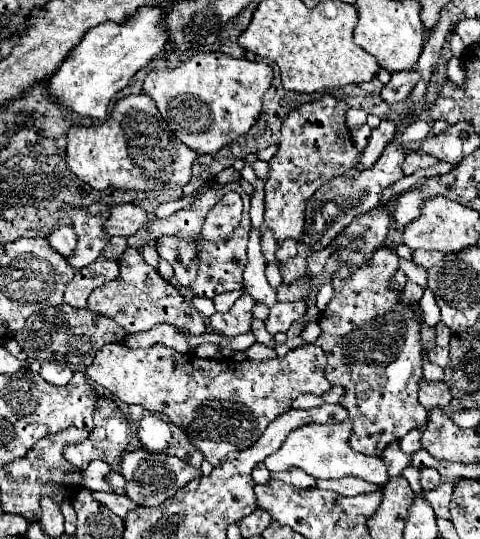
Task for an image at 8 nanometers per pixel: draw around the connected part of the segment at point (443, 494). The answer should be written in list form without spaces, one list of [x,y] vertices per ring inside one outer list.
[[[444,483],[440,485],[438,489],[434,491],[428,491],[424,493],[424,497],[428,499],[428,503],[432,505],[436,517],[442,517],[442,519],[448,519],[448,503],[450,503],[450,495],[452,495],[452,489],[454,489],[456,483]]]

